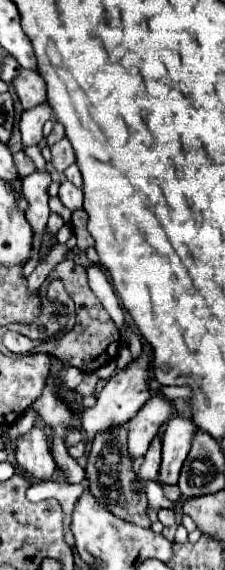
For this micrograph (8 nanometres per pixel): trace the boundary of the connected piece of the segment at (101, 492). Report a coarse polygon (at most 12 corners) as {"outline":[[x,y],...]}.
{"outline":[[127,426],[103,430],[89,490],[115,516],[151,528],[135,486]]}

